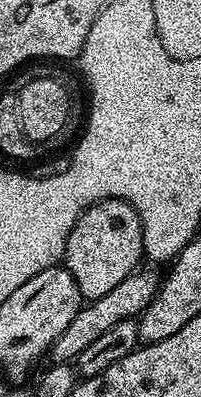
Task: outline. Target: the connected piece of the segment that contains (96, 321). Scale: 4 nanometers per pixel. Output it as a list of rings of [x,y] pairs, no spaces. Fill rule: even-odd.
[[[135,270],[128,278],[124,278],[124,282],[120,282],[113,290],[108,290],[108,294],[104,294],[104,298],[96,298],[89,301],[76,314],[76,318],[72,318],[72,322],[68,322],[68,327],[64,329],[64,334],[60,334],[60,338],[50,347],[48,360],[53,364],[70,364],[77,361],[80,354],[84,354],[84,350],[88,350],[88,346],[92,346],[92,342],[96,342],[96,338],[100,338],[100,334],[105,334],[107,330],[112,330],[112,326],[116,326],[116,322],[124,322],[125,320],[133,320],[142,315],[142,312],[152,302],[152,298],[158,293],[160,276],[154,272],[142,272],[143,270]]]

